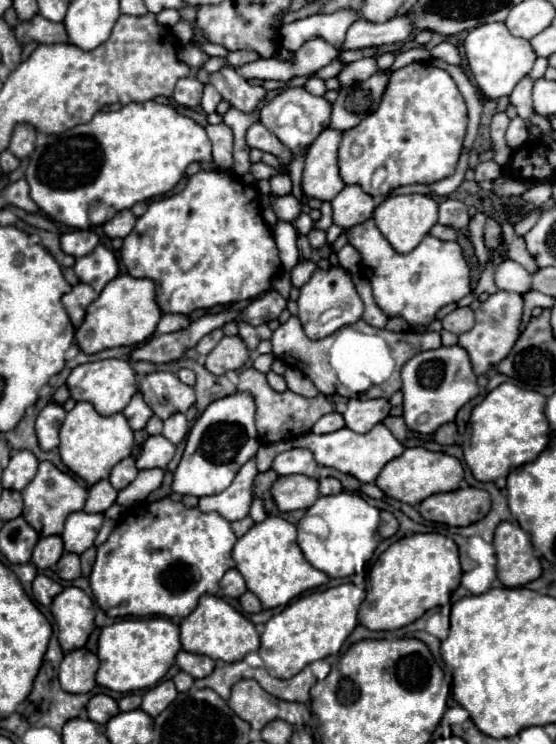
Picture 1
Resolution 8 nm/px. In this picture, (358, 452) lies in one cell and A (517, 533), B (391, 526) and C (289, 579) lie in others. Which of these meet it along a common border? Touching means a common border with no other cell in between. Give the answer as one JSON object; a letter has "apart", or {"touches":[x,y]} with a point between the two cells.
{"A":"apart","B":"apart","C":"apart"}

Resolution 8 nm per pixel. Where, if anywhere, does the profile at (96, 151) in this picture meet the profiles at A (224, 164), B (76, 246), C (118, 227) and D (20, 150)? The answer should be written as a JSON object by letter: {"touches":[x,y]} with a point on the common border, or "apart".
{"A":{"touches":[210,143]},"B":{"touches":[78,228]},"C":{"touches":[118,212]},"D":{"touches":[34,146]}}

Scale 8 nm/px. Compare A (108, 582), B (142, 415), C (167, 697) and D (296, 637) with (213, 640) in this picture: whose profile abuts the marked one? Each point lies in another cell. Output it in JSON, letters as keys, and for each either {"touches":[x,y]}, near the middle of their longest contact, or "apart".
{"A":{"touches":[197,603]},"B":"apart","C":"apart","D":{"touches":[259,642]}}

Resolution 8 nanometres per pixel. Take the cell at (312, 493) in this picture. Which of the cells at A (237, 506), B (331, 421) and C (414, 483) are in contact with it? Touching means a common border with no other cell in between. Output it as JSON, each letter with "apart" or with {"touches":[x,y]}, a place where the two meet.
{"A":"apart","B":"apart","C":"apart"}

